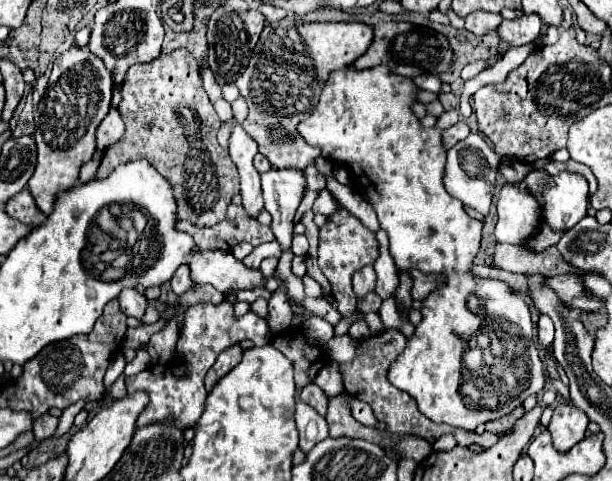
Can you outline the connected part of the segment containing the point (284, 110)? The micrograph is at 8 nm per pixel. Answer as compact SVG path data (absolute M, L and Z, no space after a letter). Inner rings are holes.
M342 21L342 23L306 23L306 35L288 35L286 31L280 31L272 25L262 31L258 47L254 49L254 55L246 67L246 71L238 77L236 87L240 89L240 95L246 99L250 113L242 127L248 135L258 143L258 151L270 159L270 163L278 169L286 167L308 167L320 153L316 153L314 147L310 147L302 137L298 137L296 125L314 111L320 99L320 91L328 81L328 75L334 69L340 69L344 65L354 63L358 55L366 53L366 47L370 47L370 39L374 39L374 29L366 23L358 21ZM300 37L306 37L306 43L300 43Z

